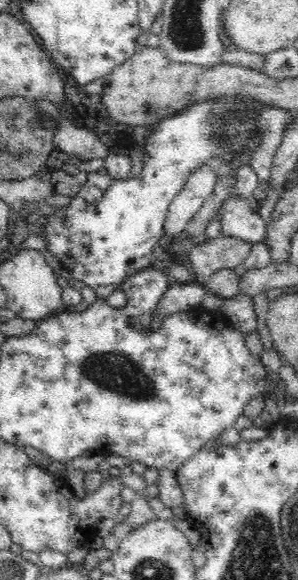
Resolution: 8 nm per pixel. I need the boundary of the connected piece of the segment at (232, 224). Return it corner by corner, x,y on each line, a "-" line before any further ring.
235,187
215,216
219,217
222,226
221,236
235,237
252,244
263,241
269,246
268,223
259,216
257,206
250,199
238,197

